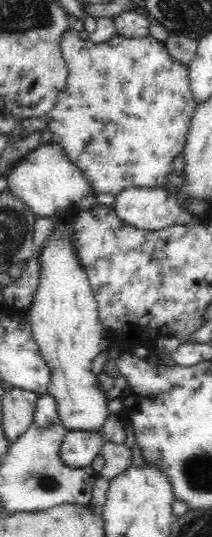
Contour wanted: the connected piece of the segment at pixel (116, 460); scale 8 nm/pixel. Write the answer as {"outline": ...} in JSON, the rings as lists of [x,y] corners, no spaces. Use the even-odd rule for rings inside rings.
{"outline":[[[105,439],[100,453],[104,457],[105,463],[96,475],[95,493],[92,494],[89,501],[89,505],[92,506],[96,505],[99,495],[106,491],[110,481],[119,476],[123,471],[126,471],[136,461],[135,458],[132,458],[132,455],[134,455],[133,449],[126,447],[124,444],[116,444]]]}

